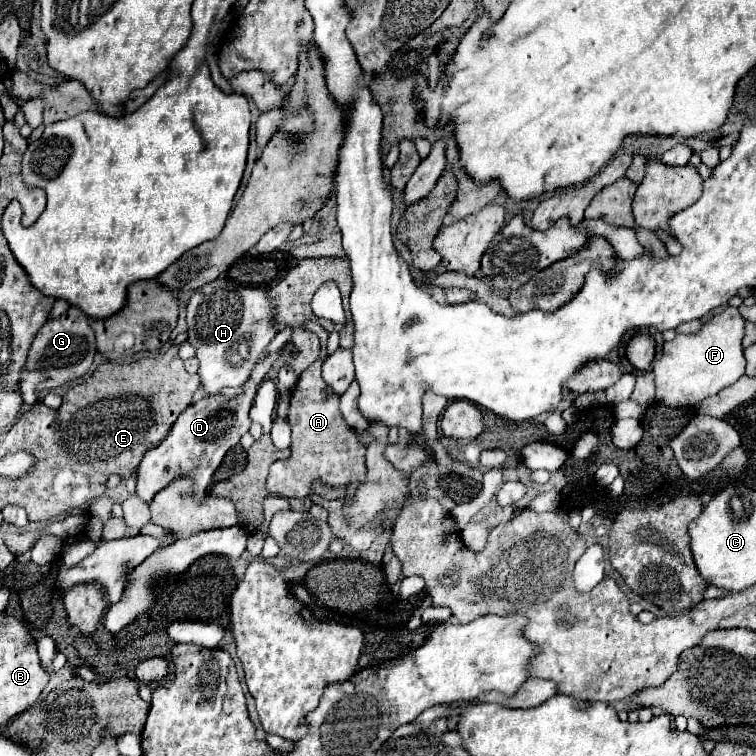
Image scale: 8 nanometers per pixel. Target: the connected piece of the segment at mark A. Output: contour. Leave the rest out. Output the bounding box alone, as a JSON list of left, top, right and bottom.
[267,321,365,509]

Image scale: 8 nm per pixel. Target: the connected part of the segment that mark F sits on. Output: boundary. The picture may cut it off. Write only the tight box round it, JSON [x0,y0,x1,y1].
[653,307,745,407]

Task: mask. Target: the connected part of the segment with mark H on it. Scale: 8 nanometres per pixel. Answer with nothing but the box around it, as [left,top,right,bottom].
[187,279,275,395]

